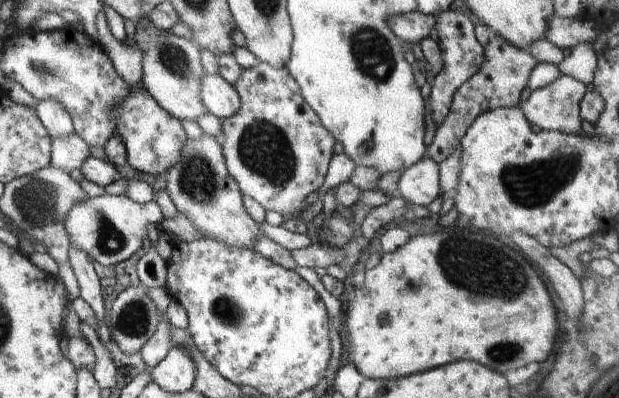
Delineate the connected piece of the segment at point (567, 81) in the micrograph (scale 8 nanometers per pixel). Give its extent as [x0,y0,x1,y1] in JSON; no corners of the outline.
[519,74,588,134]

